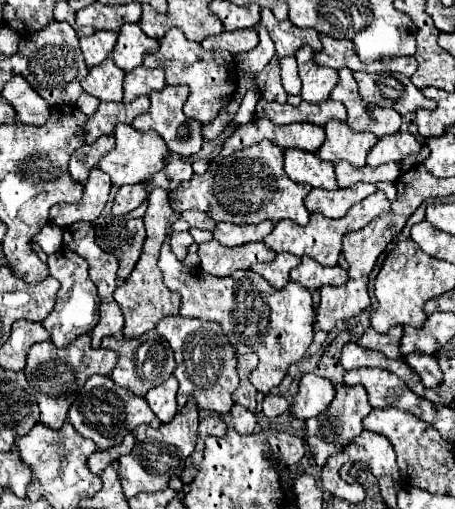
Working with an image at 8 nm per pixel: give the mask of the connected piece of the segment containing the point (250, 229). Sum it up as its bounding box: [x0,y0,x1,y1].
[214,220,274,246]

